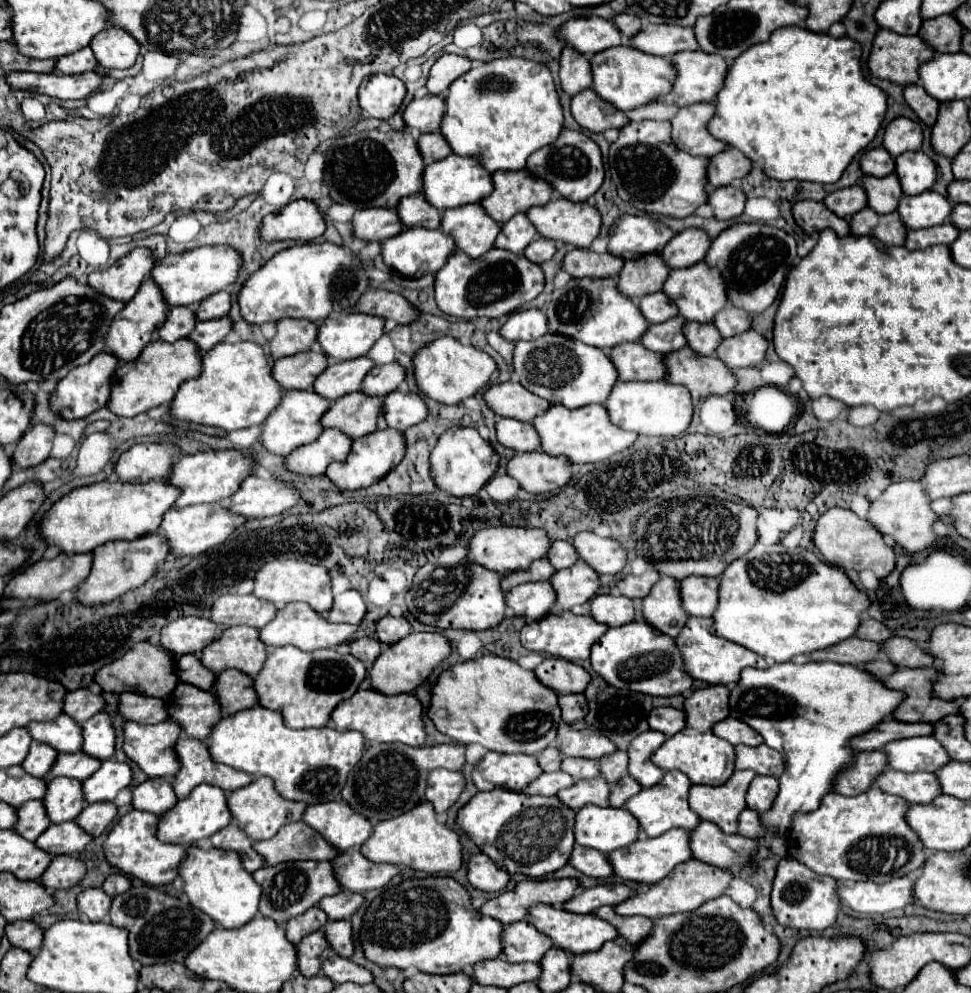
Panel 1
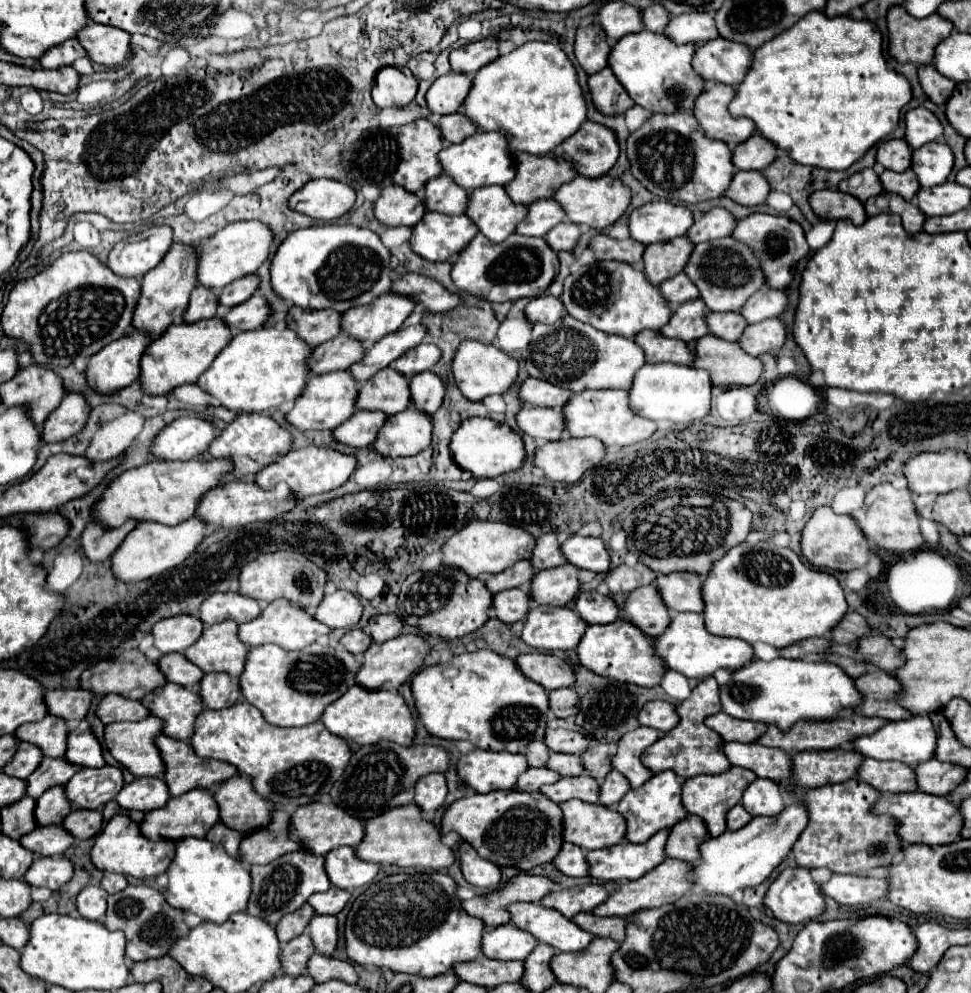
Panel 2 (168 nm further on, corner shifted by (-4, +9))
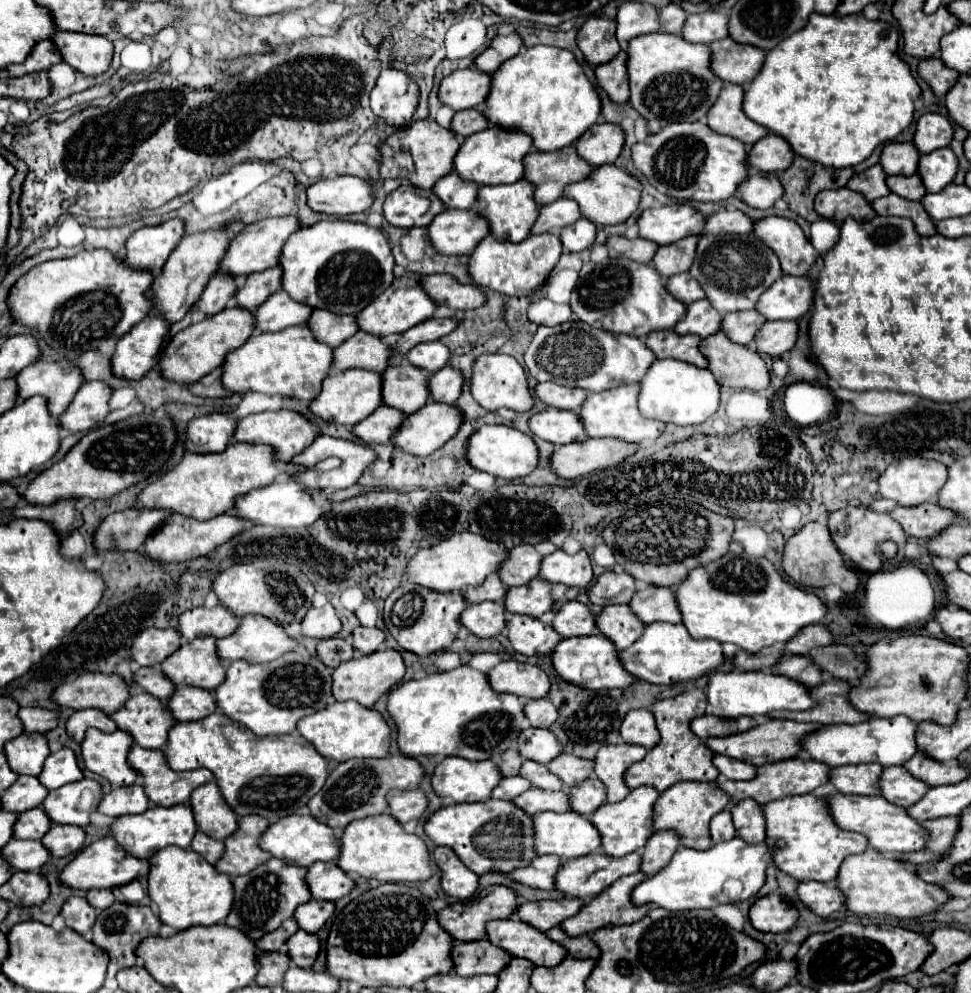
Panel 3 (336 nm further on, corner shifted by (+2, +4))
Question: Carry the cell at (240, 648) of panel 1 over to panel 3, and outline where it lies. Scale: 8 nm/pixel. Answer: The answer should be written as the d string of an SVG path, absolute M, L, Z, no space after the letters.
M198 638L196 642L184 642L168 656L160 670L174 684L196 686L204 690L216 690L224 682L224 666L216 662L216 638Z

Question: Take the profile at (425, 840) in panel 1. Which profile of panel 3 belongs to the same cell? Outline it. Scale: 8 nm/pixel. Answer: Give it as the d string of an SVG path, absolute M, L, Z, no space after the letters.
M390 814L350 822L340 838L340 858L336 864L344 872L356 872L358 876L368 880L374 878L379 882L394 884L420 882L428 880L434 874L434 870L428 864L428 850L424 840L416 834L406 834Z

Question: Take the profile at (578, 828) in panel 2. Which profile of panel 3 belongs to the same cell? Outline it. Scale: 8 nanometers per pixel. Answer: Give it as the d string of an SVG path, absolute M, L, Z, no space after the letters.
M572 810L564 812L564 814L556 814L556 812L536 814L532 818L532 824L534 824L534 852L536 852L536 856L554 854L562 862L566 862L570 858L580 858L580 856L598 852L598 848L600 848L600 836L596 834L596 828L592 826L592 822L580 814L574 814Z

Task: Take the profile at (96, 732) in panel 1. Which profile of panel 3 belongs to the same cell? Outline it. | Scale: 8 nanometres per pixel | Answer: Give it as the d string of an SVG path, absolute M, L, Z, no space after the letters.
M60 748L56 754L50 754L38 774L38 780L46 790L56 790L64 784L82 780L82 770L78 768L74 752L70 748Z

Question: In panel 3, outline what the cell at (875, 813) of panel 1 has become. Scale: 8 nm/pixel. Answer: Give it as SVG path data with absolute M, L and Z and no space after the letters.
M814 794L788 796L776 802L768 802L762 808L766 820L766 842L776 844L782 840L784 848L772 850L772 864L790 874L796 880L816 880L816 882L834 882L842 860L850 854L862 854L868 848L868 842L860 834L848 834L838 826L832 826L824 800Z

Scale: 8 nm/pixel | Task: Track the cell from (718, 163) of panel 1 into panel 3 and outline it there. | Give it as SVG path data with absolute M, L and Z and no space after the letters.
M768 134L748 152L748 164L762 172L782 172L792 164L792 160L794 152L790 150L790 144L778 134Z

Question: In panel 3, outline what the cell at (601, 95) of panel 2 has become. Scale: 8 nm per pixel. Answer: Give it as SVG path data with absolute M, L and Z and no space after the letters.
M620 50L610 62L596 66L598 86L600 86L614 102L626 102L626 100L630 98L626 58L628 58L626 50Z

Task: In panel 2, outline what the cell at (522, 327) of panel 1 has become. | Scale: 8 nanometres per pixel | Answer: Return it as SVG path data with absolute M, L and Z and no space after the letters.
M550 295L534 297L524 309L524 315L530 323L544 323L544 325L558 321L562 317L562 313L564 313L562 301L558 297L550 297Z

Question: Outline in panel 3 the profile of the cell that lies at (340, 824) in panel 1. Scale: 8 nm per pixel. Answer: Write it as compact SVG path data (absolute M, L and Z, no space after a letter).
M298 814L280 818L278 822L270 824L268 830L258 840L258 846L264 852L270 852L274 858L286 860L288 864L296 864L304 868L308 868L314 862L336 860L340 854L338 844L340 844L340 836L336 830L332 830L330 826L324 826L322 822L316 822L316 818L312 816L298 816Z

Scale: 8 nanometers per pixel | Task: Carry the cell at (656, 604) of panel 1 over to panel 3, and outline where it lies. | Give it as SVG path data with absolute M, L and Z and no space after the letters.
M606 606L596 616L596 628L602 636L612 640L616 650L632 646L644 632L644 624L632 614L628 606Z

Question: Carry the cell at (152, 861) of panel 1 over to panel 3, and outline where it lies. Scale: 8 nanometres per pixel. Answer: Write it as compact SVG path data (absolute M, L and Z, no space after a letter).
M100 838L92 842L88 848L80 850L72 862L66 864L62 874L58 876L60 884L74 888L74 890L92 890L92 888L116 888L124 886L132 880L138 880L148 874L148 860L136 860L132 858L124 848L116 846L114 838Z

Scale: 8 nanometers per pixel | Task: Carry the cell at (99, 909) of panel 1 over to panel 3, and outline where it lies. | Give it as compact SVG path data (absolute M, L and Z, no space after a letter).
M78 896L68 898L60 914L64 916L66 926L78 934L86 934L96 920L96 910L92 910L92 906L88 906L88 902L84 902L84 898Z

